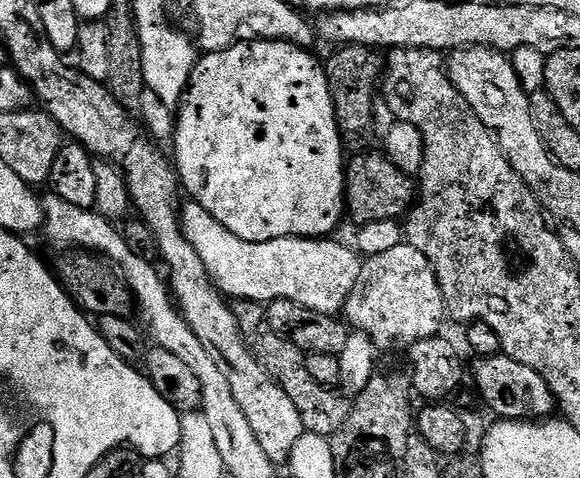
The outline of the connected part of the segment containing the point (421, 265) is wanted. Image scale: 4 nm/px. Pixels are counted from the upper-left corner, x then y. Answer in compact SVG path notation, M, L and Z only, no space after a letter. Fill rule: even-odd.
M407 244L363 259L362 277L350 292L342 314L347 325L366 334L380 352L403 351L418 340L437 337L446 323L444 297L434 268L418 248Z

